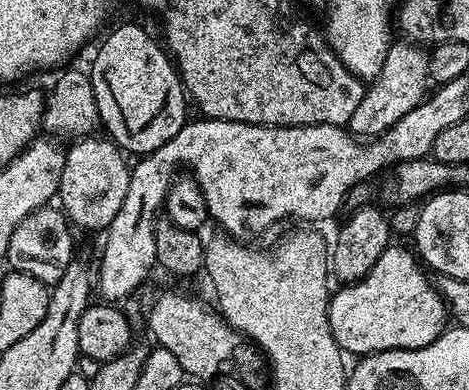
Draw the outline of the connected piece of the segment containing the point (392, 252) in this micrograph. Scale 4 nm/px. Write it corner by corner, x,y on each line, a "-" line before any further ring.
398,243
388,245
381,259
373,263
373,267
363,278
344,284
336,293
334,290
330,294
327,303
329,327
333,331
333,339
344,354
366,355
394,349
429,347
429,343
433,343
448,328
449,314
443,296
435,288
432,278
426,277
428,274
420,258
410,248
408,249
402,249

